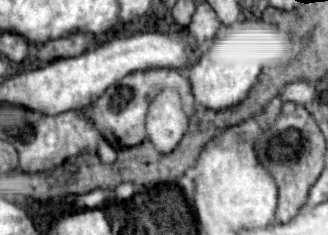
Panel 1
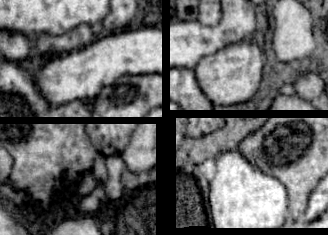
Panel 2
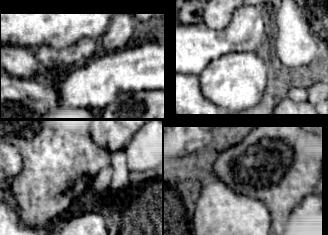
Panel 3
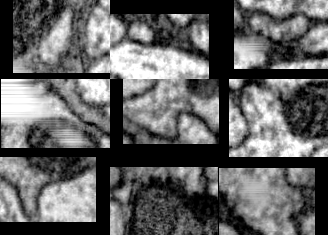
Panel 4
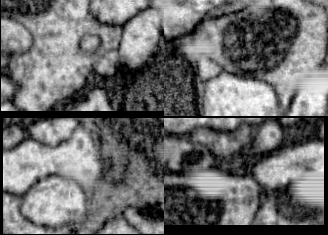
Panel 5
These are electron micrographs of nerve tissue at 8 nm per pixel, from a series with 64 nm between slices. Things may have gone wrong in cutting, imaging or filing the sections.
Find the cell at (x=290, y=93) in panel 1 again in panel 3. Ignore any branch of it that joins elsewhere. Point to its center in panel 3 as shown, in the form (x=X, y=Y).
(x=317, y=92)

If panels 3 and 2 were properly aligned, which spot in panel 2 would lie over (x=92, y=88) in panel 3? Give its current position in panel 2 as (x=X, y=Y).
(x=89, y=73)

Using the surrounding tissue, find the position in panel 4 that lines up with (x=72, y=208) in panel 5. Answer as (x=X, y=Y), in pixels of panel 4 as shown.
(x=93, y=83)

